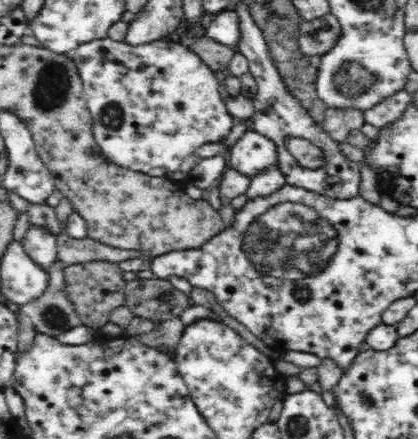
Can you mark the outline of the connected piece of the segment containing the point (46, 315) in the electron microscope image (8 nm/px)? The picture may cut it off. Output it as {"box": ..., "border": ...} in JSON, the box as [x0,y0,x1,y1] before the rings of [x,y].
{"box":[20,259,82,338],"border":[[[57,259],[47,271],[49,284],[44,295],[20,307],[20,313],[30,318],[37,333],[47,334],[53,338],[82,325],[72,301],[66,295],[63,272],[65,266],[64,262]]]}

